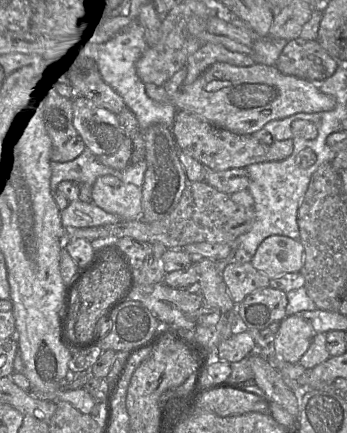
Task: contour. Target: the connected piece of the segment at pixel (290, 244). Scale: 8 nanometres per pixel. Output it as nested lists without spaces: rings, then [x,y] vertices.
[[[284,235],[265,238],[251,258],[255,269],[274,279],[287,273],[299,272],[304,259],[304,249],[299,240]]]

